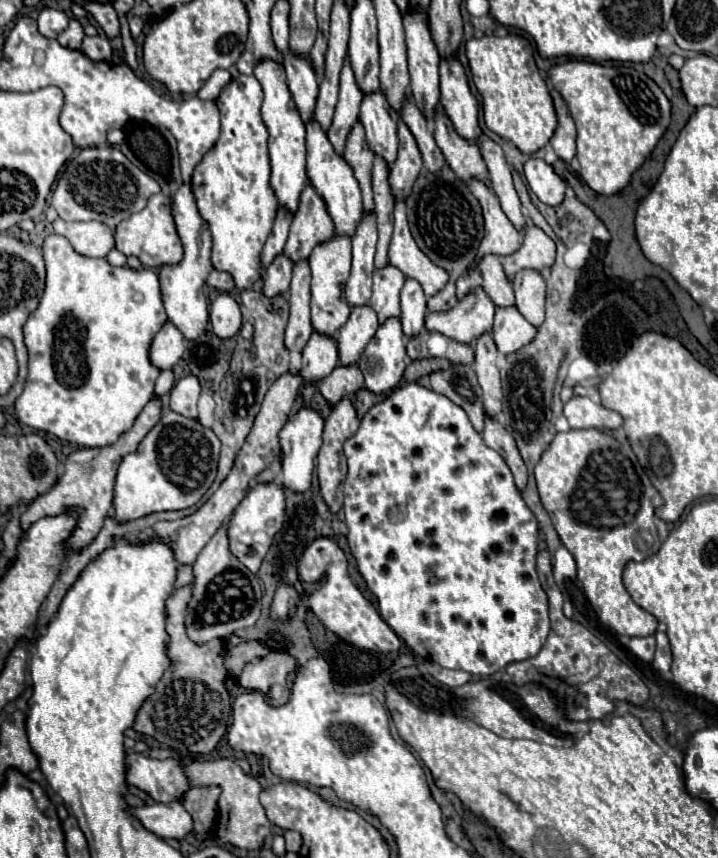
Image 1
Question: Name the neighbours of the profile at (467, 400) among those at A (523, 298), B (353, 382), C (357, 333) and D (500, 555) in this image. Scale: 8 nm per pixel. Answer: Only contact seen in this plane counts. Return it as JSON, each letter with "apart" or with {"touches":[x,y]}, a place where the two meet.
{"A":"apart","B":"apart","C":"apart","D":{"touches":[457,405]}}

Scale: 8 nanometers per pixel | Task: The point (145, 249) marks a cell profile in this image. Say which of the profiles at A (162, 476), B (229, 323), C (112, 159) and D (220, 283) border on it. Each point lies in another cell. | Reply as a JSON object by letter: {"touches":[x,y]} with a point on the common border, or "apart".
{"A":"apart","B":"apart","C":{"touches":[136,211]},"D":"apart"}

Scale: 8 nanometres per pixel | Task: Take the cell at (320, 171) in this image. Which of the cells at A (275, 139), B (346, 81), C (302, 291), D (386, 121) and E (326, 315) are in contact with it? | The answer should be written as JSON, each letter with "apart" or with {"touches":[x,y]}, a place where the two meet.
{"A":{"touches":[306,153]},"B":{"touches":[333,147]},"C":"apart","D":"apart","E":{"touches":[343,236]}}

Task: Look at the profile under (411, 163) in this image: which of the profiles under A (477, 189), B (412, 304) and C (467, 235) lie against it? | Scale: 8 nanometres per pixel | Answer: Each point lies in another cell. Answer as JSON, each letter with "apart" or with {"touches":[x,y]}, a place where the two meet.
{"A":"apart","B":"apart","C":{"touches":[413,186]}}

